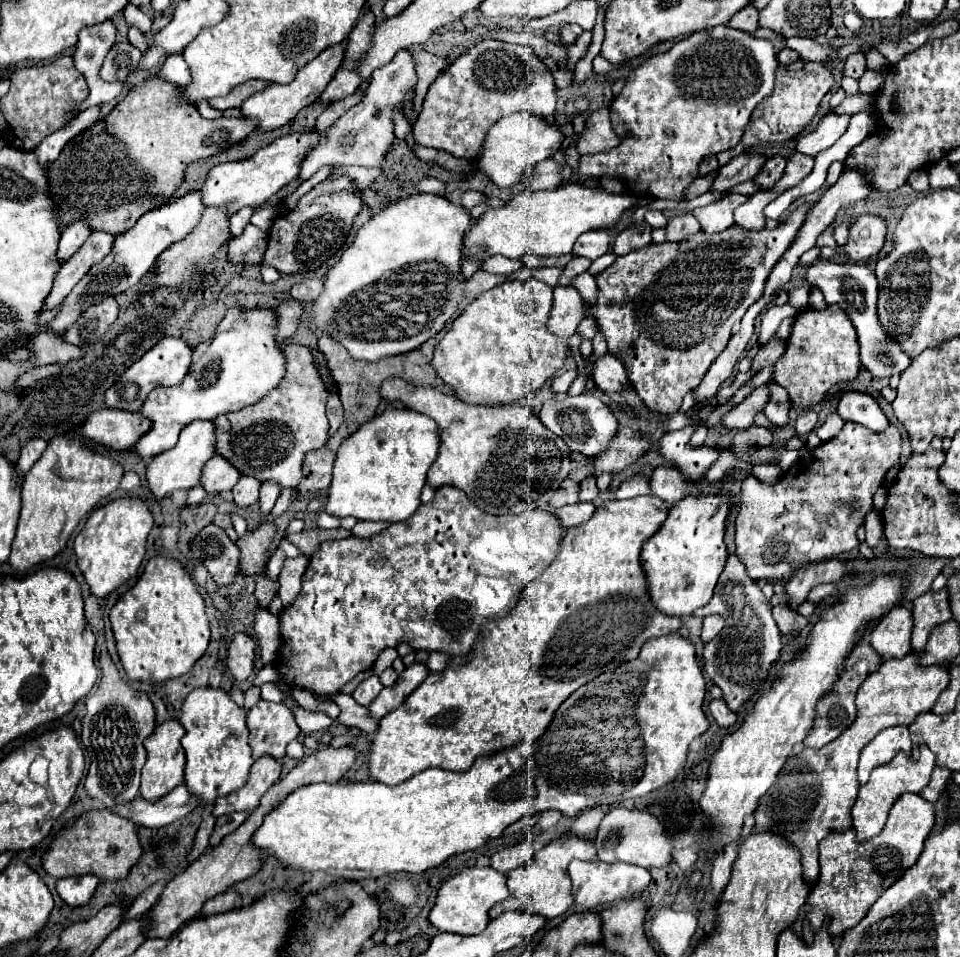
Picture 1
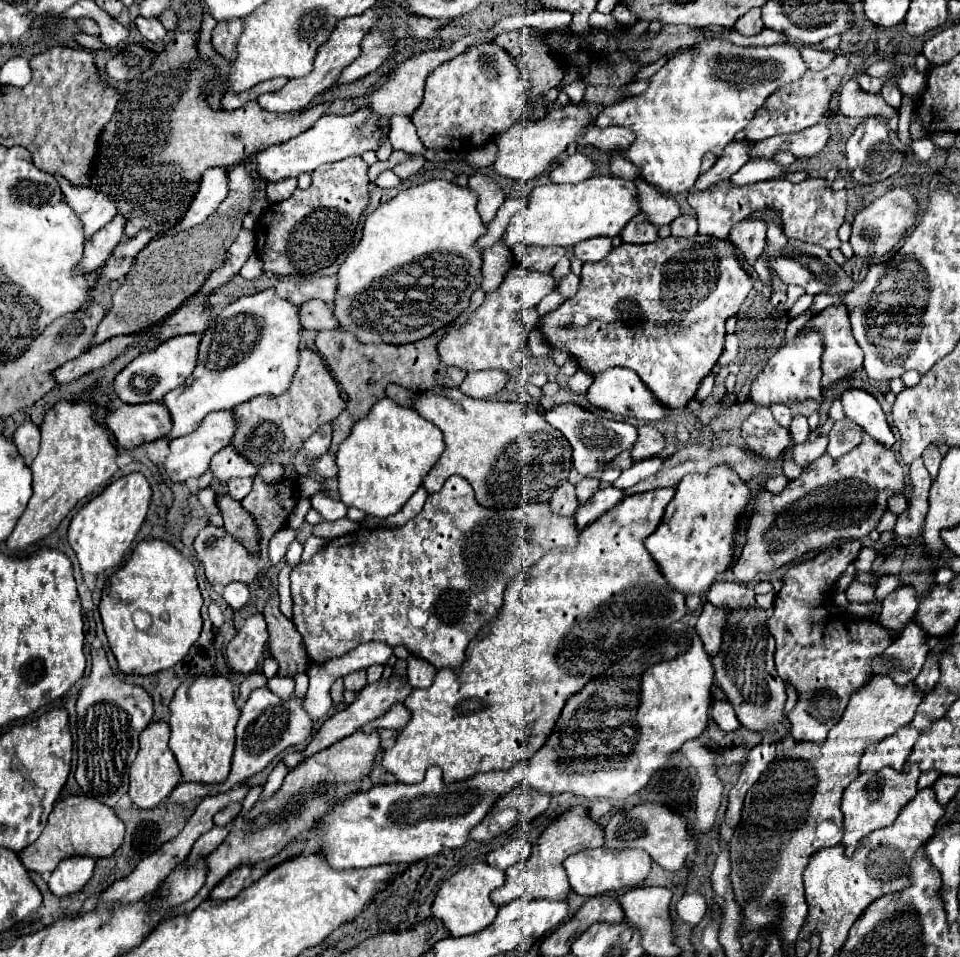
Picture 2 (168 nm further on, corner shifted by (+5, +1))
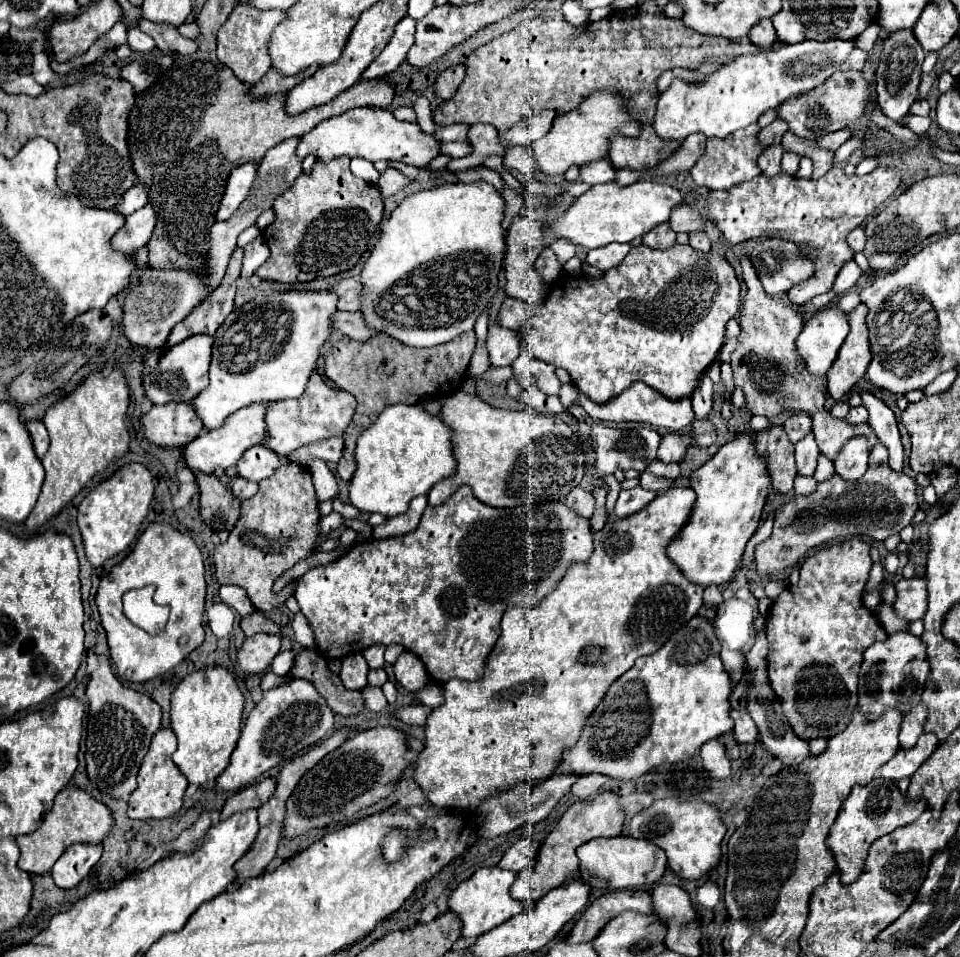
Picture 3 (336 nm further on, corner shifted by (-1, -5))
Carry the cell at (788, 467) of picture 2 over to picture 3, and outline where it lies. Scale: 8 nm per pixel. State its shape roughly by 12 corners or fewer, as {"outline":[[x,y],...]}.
{"outline":[[798,476],[794,494],[812,494],[814,478]]}

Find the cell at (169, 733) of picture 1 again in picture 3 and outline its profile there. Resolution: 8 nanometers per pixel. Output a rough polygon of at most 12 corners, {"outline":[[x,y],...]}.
{"outline":[[160,728],[128,798],[132,820],[182,808],[186,776],[172,762],[176,736]]}

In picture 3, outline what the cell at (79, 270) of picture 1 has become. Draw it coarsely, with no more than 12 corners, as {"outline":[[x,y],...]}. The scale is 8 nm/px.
{"outline":[[146,204],[126,218],[114,248],[134,252],[148,244],[156,210]]}

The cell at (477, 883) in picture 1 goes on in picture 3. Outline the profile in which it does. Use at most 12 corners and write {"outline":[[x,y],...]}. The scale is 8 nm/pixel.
{"outline":[[480,868],[450,896],[462,936],[482,936],[526,906],[514,872]]}

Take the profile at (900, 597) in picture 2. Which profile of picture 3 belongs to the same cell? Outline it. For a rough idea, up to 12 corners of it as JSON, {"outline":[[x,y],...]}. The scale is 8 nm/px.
{"outline":[[924,578],[896,582],[894,612],[910,622],[926,612]]}

